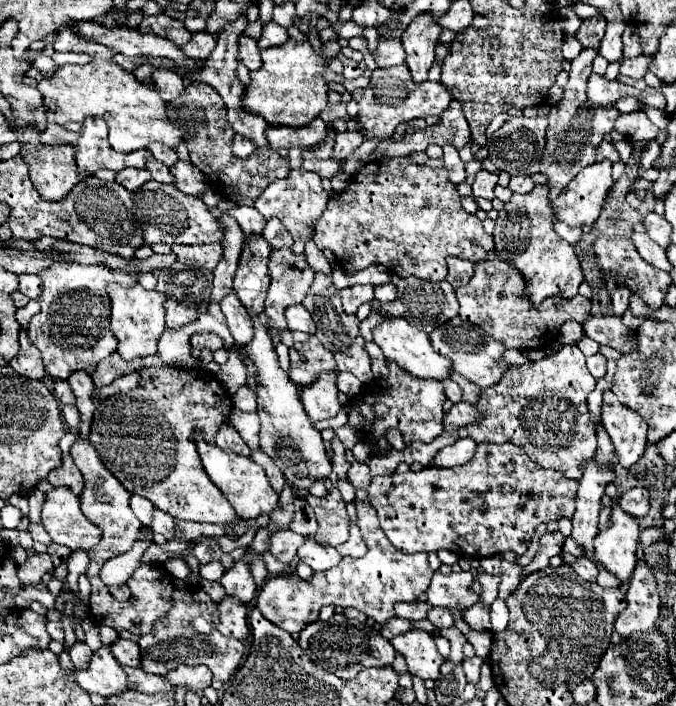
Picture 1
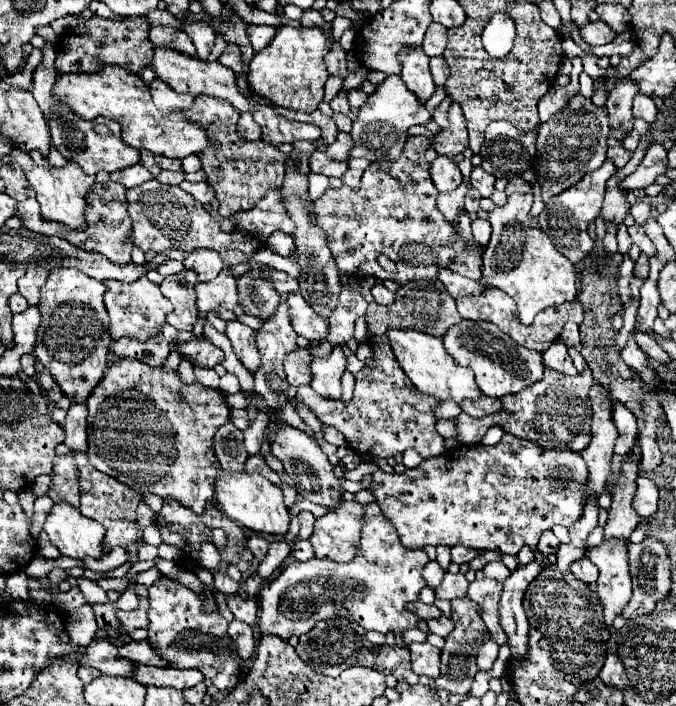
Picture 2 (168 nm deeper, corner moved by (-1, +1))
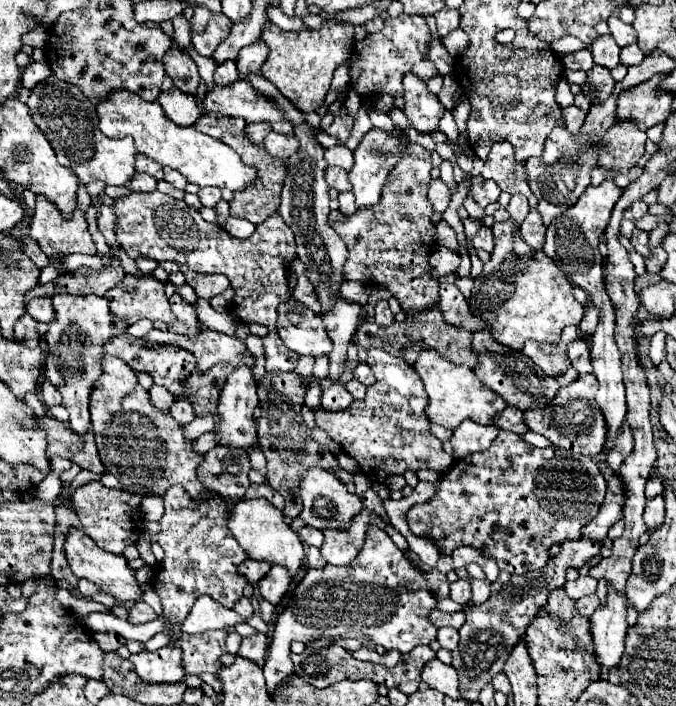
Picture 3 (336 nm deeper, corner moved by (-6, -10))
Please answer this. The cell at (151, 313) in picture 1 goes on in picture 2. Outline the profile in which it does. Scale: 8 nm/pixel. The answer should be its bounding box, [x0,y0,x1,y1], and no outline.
[105,276,173,340]

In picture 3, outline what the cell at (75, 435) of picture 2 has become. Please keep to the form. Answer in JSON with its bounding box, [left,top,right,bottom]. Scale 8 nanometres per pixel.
[72,431,104,473]

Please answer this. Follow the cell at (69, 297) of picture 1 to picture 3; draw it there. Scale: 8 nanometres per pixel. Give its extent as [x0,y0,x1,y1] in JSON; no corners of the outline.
[46,295,128,433]

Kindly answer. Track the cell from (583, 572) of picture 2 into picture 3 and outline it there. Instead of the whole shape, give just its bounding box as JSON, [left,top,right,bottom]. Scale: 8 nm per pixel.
[564,575,598,599]

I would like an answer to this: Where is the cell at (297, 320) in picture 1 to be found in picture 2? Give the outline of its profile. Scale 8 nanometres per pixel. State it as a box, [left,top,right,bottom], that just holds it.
[287,292,329,342]

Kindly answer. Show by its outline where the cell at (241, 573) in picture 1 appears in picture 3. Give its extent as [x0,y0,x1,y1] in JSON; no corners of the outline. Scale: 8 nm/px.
[238,633,268,667]

